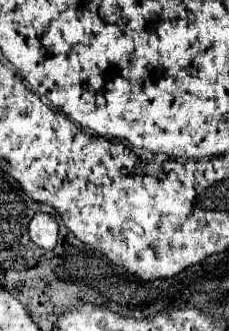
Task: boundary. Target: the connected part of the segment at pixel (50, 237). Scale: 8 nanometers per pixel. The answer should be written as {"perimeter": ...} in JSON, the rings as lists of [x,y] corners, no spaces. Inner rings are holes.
{"perimeter":[[[36,213],[28,225],[30,239],[42,249],[54,249],[58,239],[58,221],[50,213]]]}

